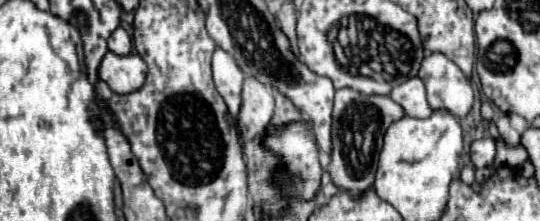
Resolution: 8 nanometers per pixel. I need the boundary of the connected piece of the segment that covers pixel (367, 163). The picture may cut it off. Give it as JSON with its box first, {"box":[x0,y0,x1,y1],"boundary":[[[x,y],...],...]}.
{"box":[328,89,404,197],"boundary":[[[338,89],[334,97],[334,115],[332,115],[332,161],[328,165],[328,175],[332,181],[352,193],[354,197],[372,187],[374,173],[378,165],[378,153],[382,149],[382,137],[386,129],[402,119],[404,109],[394,103],[390,97],[380,95],[362,95],[352,89]]]}

